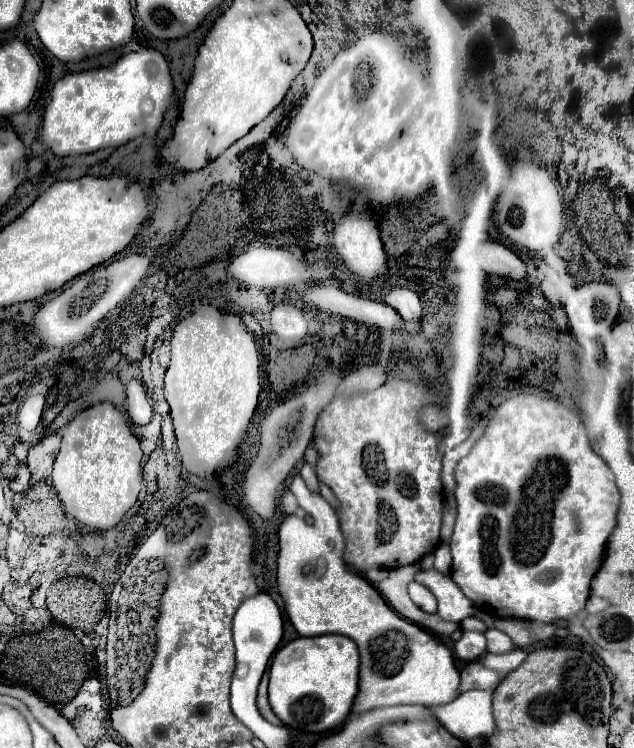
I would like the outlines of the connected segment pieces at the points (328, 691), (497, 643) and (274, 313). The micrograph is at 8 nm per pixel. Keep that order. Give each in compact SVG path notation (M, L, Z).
M326 634L316 638L296 638L282 646L270 666L270 706L290 728L304 732L330 732L340 728L358 694L358 646L348 636Z
M492 628L492 630L486 630L486 640L488 640L488 652L490 654L504 654L504 652L510 652L510 650L514 650L516 646L512 644L512 640L504 634L504 632L500 632L500 630L496 630L496 628Z
M276 304L270 310L270 322L278 338L288 342L300 342L308 334L304 312L294 304Z

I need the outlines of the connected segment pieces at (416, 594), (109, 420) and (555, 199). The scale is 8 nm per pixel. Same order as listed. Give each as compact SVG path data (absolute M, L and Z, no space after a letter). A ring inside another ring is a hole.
M410 582L408 594L410 594L412 602L416 602L416 606L420 606L420 610L430 612L430 614L436 612L436 596L426 586L422 586L418 582Z
M112 402L94 404L64 428L62 448L54 462L52 484L68 514L86 528L104 532L114 528L134 506L142 488L142 450L132 434L132 420Z
M518 160L512 168L510 182L506 190L498 198L498 226L504 236L508 236L512 242L528 248L528 250L544 250L552 248L562 234L562 196L556 194L556 184L550 178L550 172L542 166L534 164L532 160ZM514 202L514 208L512 208Z

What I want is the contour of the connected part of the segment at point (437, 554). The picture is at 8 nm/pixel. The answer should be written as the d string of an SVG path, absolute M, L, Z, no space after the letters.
M441 543L434 552L434 567L437 571L448 574L452 566L452 556L450 548L446 543Z

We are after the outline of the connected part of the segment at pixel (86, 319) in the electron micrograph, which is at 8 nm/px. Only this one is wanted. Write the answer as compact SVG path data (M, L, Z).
M130 254L126 258L100 264L98 268L92 268L86 274L78 276L74 284L70 284L62 294L48 300L40 308L40 312L32 322L36 338L40 338L44 348L66 346L84 340L84 336L90 334L88 330L92 330L94 324L102 320L112 308L124 302L132 294L132 290L146 278L150 264L152 264L150 254Z

